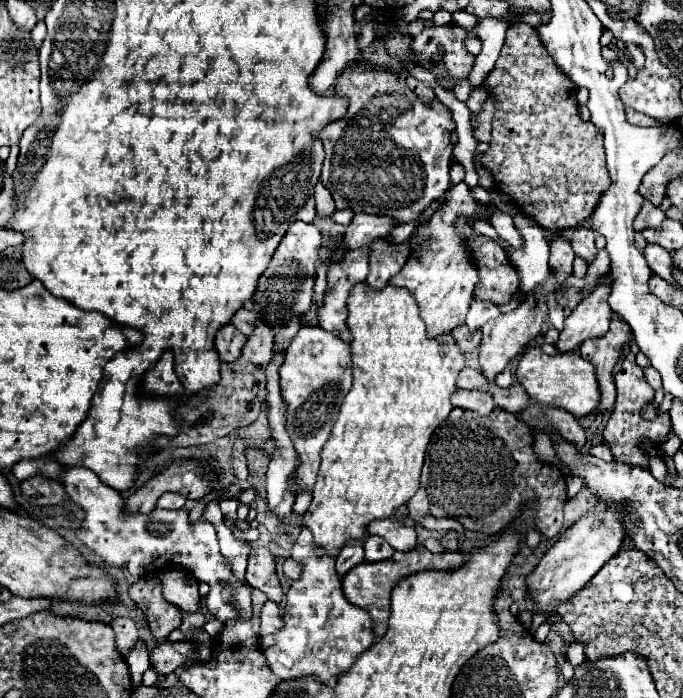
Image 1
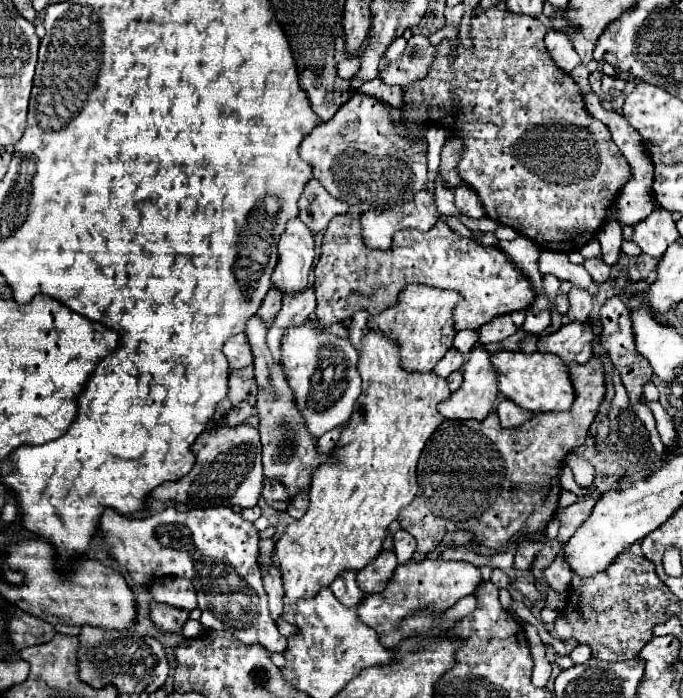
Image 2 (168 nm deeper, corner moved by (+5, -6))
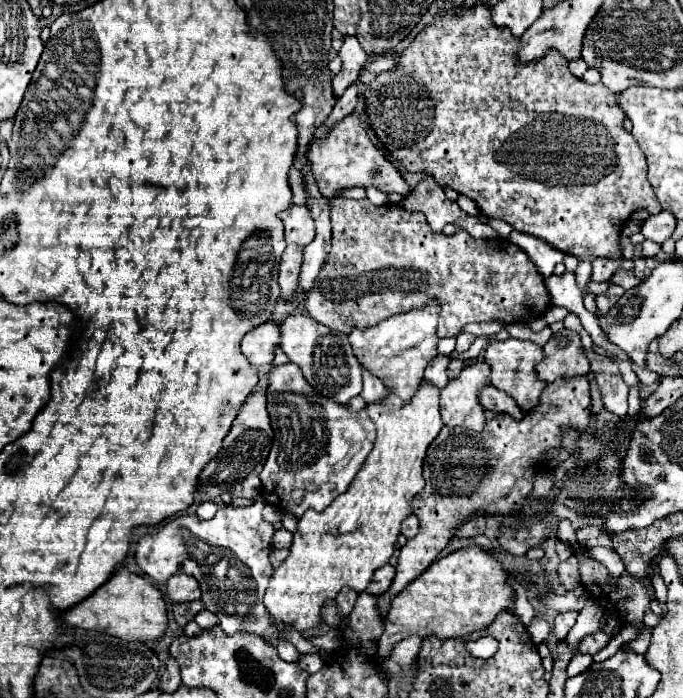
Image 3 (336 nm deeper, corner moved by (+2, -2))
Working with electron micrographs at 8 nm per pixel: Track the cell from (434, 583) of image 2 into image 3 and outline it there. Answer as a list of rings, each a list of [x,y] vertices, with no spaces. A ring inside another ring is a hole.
[[[465,547],[433,561],[427,571],[391,599],[391,607],[383,617],[385,633],[379,641],[383,657],[397,641],[409,635],[427,637],[435,633],[439,637],[461,637],[489,625],[499,611],[513,609],[513,589],[507,583],[507,573],[491,553],[479,547]]]

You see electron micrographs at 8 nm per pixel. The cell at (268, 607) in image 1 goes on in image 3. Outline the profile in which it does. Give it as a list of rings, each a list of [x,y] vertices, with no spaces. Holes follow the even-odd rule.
[[[259,499],[247,507],[221,507],[209,521],[197,515],[179,515],[167,519],[155,533],[143,535],[137,541],[135,563],[153,581],[165,583],[173,573],[189,573],[201,585],[201,601],[205,609],[213,611],[219,619],[219,627],[227,633],[253,633],[269,641],[283,661],[297,661],[297,649],[277,635],[269,611],[265,611],[263,593],[267,589],[273,567],[269,563],[269,539],[273,537],[273,525],[267,523],[261,513],[265,503]]]

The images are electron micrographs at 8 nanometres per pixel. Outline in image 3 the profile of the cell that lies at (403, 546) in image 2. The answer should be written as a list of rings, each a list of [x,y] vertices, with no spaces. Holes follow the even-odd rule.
[[[409,515],[403,523],[401,523],[401,535],[405,535],[407,539],[415,537],[417,535],[417,527],[419,527],[419,521],[415,515]]]

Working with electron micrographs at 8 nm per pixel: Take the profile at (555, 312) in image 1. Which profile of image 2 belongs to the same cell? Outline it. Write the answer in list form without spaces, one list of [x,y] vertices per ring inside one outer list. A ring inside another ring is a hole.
[[[518,235],[518,239],[514,239],[514,241],[500,241],[498,247],[530,279],[534,289],[540,291],[542,289],[542,275],[538,271],[538,255],[540,255],[538,245],[534,241],[530,241],[528,237]]]

